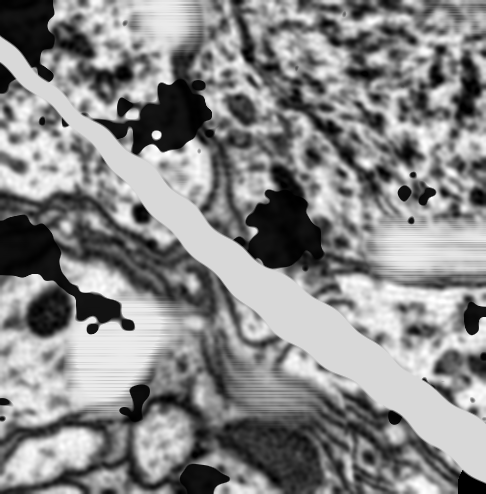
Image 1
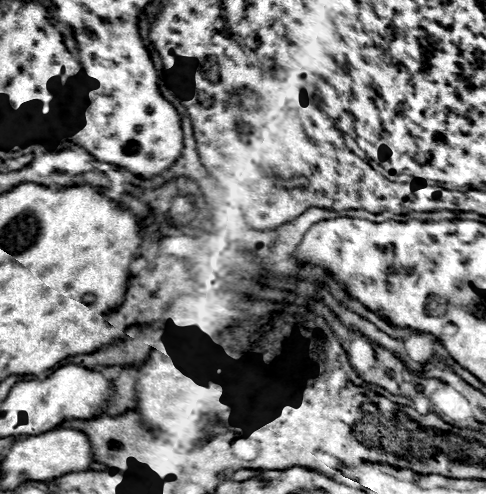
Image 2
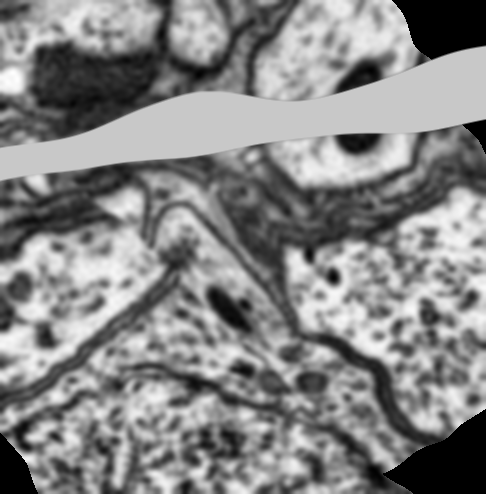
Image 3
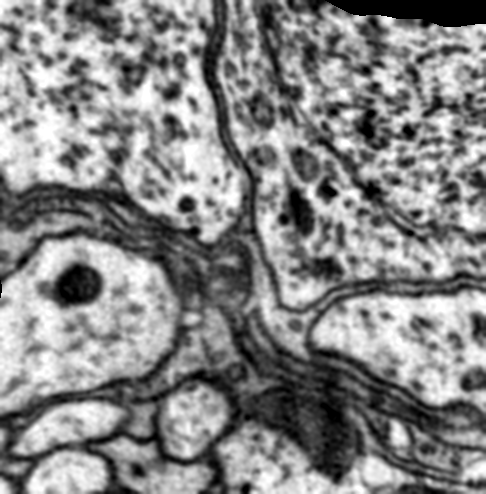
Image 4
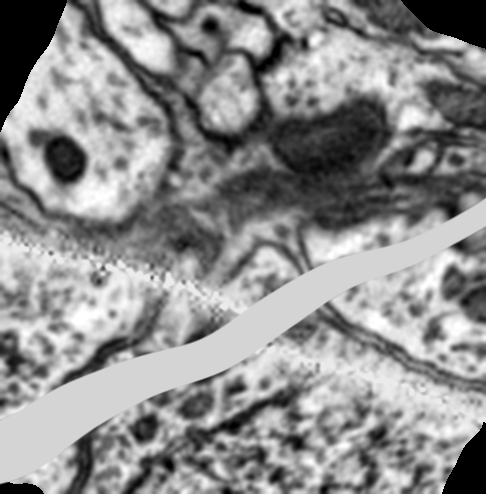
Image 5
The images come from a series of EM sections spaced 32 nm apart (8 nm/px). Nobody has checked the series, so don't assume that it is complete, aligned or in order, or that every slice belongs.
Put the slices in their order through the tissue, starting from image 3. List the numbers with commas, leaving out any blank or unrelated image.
3, 4, 5, 1, 2

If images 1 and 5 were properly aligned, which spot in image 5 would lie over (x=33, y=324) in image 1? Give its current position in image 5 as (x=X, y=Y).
(x=55, y=144)

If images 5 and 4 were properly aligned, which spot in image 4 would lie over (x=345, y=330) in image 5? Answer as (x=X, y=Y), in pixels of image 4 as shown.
(x=376, y=283)

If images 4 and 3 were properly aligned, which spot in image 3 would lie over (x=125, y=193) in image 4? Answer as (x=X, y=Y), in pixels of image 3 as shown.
(x=375, y=242)

